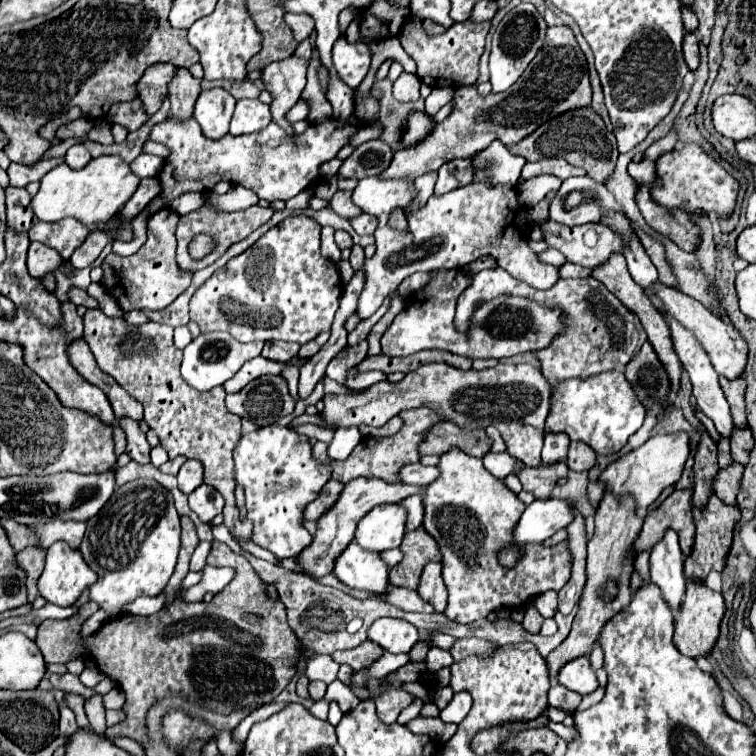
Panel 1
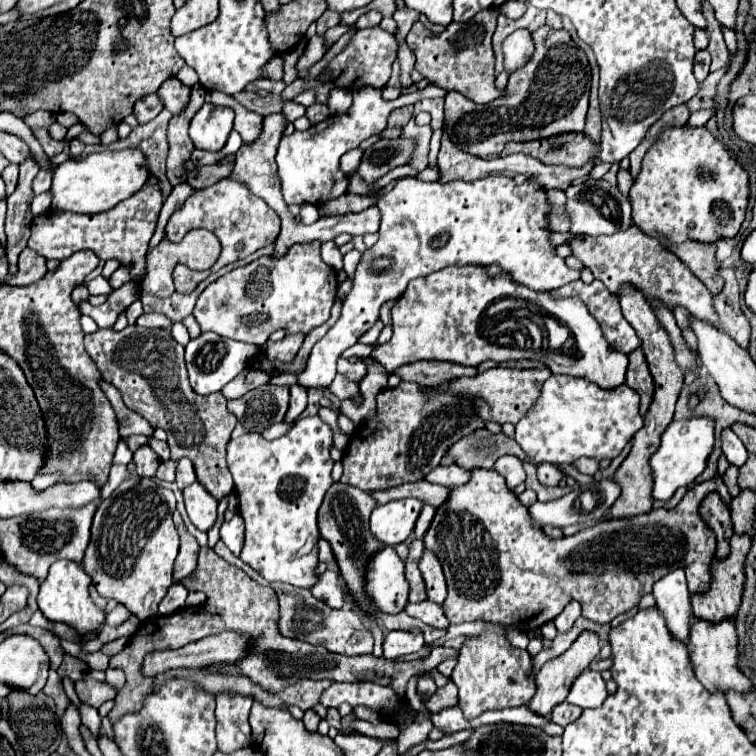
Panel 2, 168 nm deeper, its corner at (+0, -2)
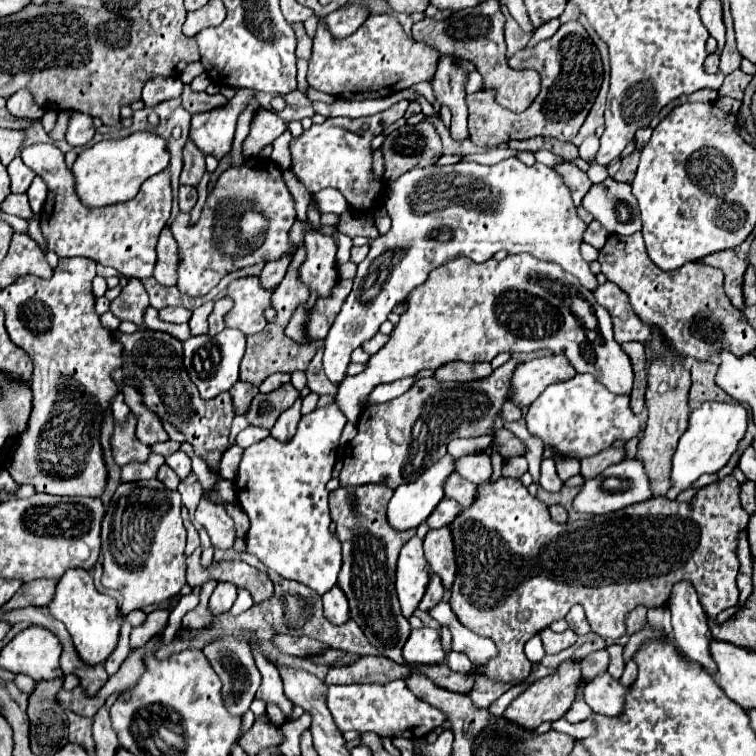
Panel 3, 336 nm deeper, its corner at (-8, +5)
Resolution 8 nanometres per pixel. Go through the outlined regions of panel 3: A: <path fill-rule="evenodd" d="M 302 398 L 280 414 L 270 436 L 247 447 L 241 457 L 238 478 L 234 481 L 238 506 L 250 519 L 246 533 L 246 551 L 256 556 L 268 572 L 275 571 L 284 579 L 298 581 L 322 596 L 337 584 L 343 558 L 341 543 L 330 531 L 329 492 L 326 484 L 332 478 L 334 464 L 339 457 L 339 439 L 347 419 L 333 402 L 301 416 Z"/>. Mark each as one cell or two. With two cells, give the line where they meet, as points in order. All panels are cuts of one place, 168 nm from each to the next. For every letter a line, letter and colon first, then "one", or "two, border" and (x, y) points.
A: two, border (301, 416), (296, 425), (296, 432), (287, 442), (282, 442), (270, 436)

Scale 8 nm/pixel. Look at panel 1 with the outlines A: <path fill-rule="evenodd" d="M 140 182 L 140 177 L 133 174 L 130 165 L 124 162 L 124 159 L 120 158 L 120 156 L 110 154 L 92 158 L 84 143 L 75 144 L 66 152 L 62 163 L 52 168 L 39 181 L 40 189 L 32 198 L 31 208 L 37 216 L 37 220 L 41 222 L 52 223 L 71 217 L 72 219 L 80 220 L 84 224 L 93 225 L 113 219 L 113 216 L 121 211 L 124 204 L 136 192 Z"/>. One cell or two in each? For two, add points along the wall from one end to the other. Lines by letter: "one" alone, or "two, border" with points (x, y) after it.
A: two, border (92, 159), (79, 168), (62, 162)

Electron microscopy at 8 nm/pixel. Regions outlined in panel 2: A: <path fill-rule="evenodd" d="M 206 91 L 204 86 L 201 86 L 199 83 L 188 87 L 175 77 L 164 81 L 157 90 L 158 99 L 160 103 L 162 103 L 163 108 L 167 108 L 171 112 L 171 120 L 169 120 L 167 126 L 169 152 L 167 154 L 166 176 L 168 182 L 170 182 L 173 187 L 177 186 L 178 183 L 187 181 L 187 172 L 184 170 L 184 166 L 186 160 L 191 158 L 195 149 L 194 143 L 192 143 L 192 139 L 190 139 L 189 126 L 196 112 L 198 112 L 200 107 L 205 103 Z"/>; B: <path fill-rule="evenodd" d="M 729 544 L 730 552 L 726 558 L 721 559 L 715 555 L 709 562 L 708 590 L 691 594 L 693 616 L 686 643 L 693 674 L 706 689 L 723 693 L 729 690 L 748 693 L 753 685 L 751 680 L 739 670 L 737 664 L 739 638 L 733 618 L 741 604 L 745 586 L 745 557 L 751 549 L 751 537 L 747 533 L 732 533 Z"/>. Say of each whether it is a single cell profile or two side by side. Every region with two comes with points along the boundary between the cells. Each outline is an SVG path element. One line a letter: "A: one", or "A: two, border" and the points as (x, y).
A: two, border (191, 87), (187, 104), (177, 113), (171, 115)
B: two, border (693, 615), (711, 621), (718, 621), (726, 616), (732, 619)

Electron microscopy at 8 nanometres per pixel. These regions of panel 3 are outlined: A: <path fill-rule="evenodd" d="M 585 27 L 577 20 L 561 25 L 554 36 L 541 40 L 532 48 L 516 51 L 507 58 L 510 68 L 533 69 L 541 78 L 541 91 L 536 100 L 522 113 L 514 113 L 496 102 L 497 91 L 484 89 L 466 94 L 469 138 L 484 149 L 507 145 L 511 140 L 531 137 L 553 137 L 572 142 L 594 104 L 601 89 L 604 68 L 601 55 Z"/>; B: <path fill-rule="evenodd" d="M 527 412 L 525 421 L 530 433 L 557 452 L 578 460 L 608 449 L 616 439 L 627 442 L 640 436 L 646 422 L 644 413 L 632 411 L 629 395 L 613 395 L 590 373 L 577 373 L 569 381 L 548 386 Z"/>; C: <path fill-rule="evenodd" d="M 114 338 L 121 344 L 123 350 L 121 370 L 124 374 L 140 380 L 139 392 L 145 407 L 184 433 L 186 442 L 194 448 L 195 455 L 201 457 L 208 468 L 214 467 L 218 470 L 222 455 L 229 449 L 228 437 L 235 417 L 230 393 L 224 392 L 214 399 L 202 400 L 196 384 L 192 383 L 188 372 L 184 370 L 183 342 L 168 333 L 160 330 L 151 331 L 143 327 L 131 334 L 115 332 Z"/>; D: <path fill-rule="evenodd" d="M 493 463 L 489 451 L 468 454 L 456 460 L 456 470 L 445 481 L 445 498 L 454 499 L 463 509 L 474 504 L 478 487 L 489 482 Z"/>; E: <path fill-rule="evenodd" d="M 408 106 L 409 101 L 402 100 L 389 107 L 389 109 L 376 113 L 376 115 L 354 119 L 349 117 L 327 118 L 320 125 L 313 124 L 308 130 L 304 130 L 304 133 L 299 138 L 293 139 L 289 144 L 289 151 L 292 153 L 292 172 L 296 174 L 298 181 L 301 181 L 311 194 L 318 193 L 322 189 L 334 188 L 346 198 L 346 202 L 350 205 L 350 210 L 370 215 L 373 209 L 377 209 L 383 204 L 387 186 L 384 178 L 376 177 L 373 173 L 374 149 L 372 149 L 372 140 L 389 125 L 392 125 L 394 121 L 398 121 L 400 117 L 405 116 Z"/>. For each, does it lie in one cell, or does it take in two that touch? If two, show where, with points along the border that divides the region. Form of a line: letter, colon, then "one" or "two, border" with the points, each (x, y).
A: one
B: one
C: one
D: two, border (454, 472), (459, 473), (468, 481), (479, 485)
E: one

